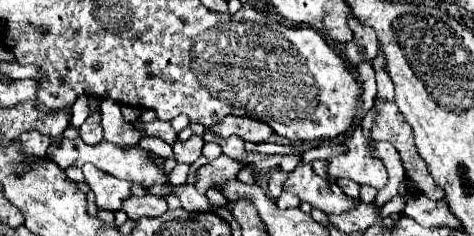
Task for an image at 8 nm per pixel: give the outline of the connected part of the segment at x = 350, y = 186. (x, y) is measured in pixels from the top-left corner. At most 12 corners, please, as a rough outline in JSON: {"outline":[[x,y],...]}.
{"outline":[[337,179],[337,185],[359,203],[359,185],[355,181]]}

